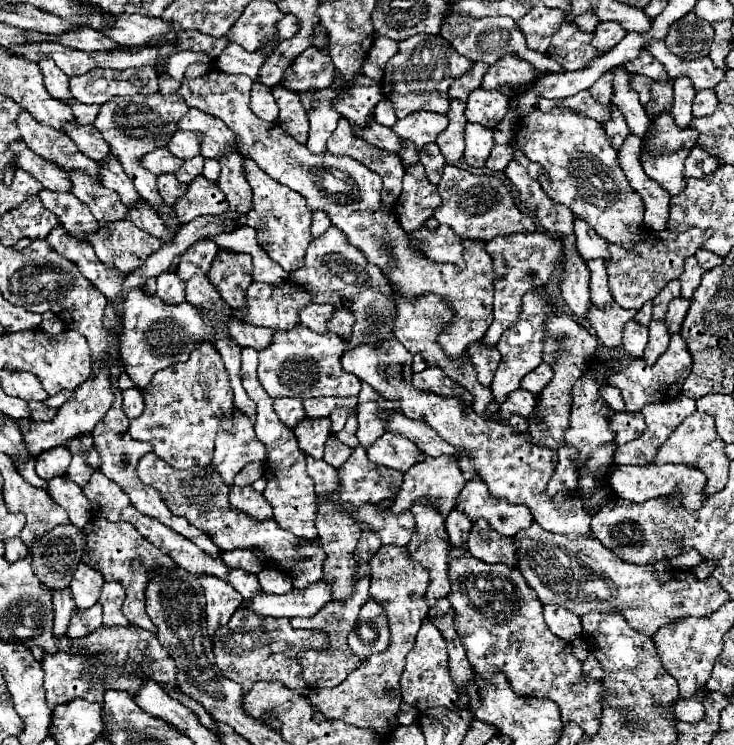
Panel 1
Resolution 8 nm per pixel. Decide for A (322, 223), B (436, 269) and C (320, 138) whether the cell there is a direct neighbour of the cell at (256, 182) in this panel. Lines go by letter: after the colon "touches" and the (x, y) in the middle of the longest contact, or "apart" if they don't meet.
A: touches (310, 226)
B: touches (280, 183)
C: apart

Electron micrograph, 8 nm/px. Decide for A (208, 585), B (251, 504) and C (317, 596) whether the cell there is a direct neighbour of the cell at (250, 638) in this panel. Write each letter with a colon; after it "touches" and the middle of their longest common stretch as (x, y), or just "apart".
A: touches (228, 622)
B: apart
C: touches (264, 615)

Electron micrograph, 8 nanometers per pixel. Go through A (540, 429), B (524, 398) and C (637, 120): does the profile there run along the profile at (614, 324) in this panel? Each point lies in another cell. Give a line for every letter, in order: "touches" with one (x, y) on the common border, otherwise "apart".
A: touches (594, 335)
B: apart
C: apart

